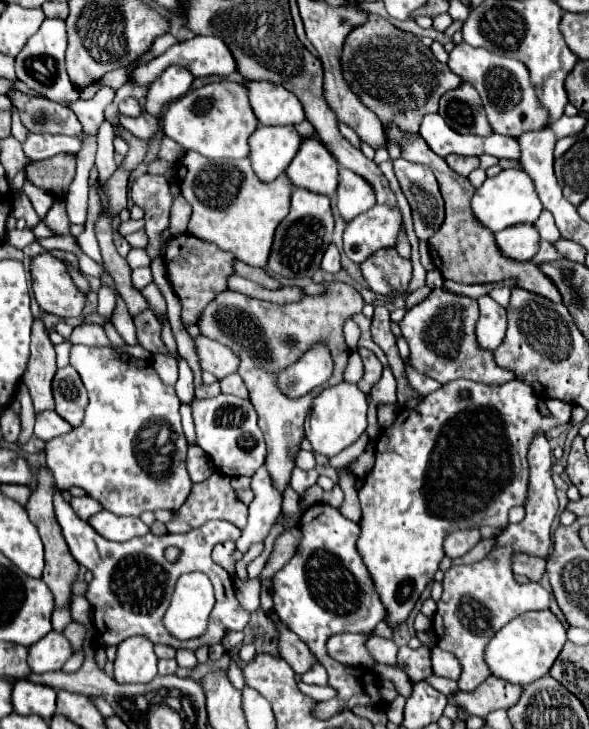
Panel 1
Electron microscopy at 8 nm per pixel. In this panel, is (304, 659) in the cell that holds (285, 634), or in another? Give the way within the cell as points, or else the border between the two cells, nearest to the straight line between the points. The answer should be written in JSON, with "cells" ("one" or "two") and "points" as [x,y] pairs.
{"cells":"one","points":[[305,652]]}

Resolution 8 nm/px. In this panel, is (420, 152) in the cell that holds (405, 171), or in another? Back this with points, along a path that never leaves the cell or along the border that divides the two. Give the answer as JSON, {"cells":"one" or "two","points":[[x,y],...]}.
{"cells":"two","points":[[401,157],[412,163],[428,166],[437,179],[444,200],[444,222],[428,241]]}

